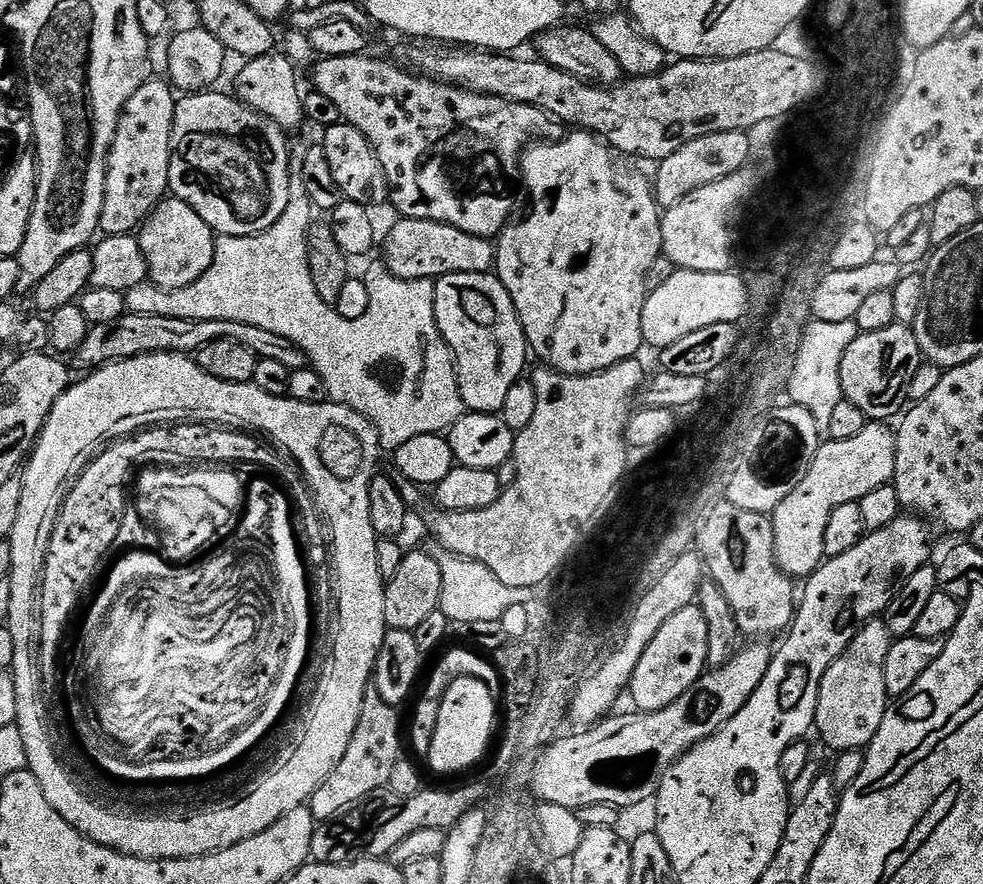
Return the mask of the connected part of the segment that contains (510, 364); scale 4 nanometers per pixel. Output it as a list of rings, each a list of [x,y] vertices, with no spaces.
[[[492,272],[446,274],[435,281],[435,286],[434,314],[456,362],[458,390],[465,409],[469,413],[499,414],[510,386],[525,375],[524,363],[530,360],[528,340],[514,302]]]

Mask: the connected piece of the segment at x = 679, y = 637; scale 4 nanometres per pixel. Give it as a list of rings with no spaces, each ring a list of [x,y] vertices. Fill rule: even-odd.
[[[699,606],[683,608],[654,634],[654,642],[646,646],[642,658],[632,675],[630,693],[637,709],[641,712],[657,712],[670,702],[674,702],[693,684],[699,676],[703,676],[708,663],[708,646],[706,644],[706,618]]]

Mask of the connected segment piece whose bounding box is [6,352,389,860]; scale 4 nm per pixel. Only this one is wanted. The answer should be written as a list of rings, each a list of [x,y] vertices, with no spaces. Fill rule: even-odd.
[[[159,352],[158,354],[146,354],[145,356],[135,356],[134,358],[126,358],[125,360],[116,360],[112,364],[106,365],[104,368],[98,368],[87,373],[85,380],[80,380],[68,387],[65,392],[60,395],[58,402],[54,402],[54,406],[48,415],[48,421],[44,423],[44,428],[40,432],[40,438],[36,442],[36,447],[32,449],[26,463],[22,468],[22,502],[18,502],[18,518],[14,521],[14,530],[12,536],[7,540],[10,546],[10,574],[7,580],[10,582],[10,614],[8,615],[6,626],[10,630],[10,634],[14,634],[14,642],[16,643],[16,663],[14,665],[14,675],[16,678],[16,689],[18,690],[18,714],[16,715],[16,723],[22,730],[22,739],[26,742],[26,758],[28,759],[27,771],[34,774],[34,778],[38,778],[38,786],[42,786],[42,794],[46,794],[46,802],[50,802],[50,806],[54,808],[62,816],[64,821],[78,830],[86,838],[90,838],[94,842],[98,842],[107,848],[113,848],[115,852],[121,852],[127,856],[137,856],[138,858],[146,858],[147,860],[181,860],[182,858],[194,858],[195,856],[209,856],[211,852],[218,850],[226,850],[230,846],[234,846],[238,842],[242,842],[246,838],[254,838],[254,834],[262,834],[262,830],[266,830],[270,826],[274,826],[274,822],[278,822],[278,818],[282,818],[282,814],[286,814],[295,808],[305,807],[311,801],[314,790],[318,790],[318,786],[322,786],[322,782],[326,782],[326,778],[330,774],[330,770],[334,770],[334,766],[342,758],[342,754],[346,754],[346,746],[350,746],[350,738],[354,738],[354,729],[358,727],[358,714],[362,714],[362,702],[366,690],[373,683],[374,673],[376,670],[376,659],[382,650],[382,642],[384,634],[388,631],[388,623],[386,622],[386,602],[384,601],[384,589],[386,582],[382,578],[382,574],[378,570],[378,554],[376,553],[376,541],[378,539],[374,530],[374,522],[370,522],[370,482],[378,475],[376,463],[380,460],[382,449],[380,447],[380,439],[374,430],[374,426],[362,414],[358,414],[354,410],[350,410],[341,404],[311,404],[310,402],[298,402],[286,396],[275,396],[274,394],[266,394],[266,390],[258,390],[258,386],[251,384],[231,384],[230,382],[222,382],[212,375],[206,374],[206,370],[202,370],[202,366],[196,364],[195,359],[191,355],[183,352]],[[172,416],[185,416],[188,421],[193,423],[216,422],[217,424],[225,424],[226,426],[234,426],[251,430],[253,433],[259,434],[261,437],[267,438],[277,449],[287,450],[294,457],[295,463],[305,464],[308,467],[308,476],[314,477],[317,483],[317,489],[321,492],[322,498],[325,499],[325,505],[328,507],[328,516],[332,516],[332,528],[336,528],[336,561],[334,566],[336,572],[340,572],[340,613],[342,614],[342,622],[340,624],[340,644],[336,644],[334,651],[336,652],[336,660],[332,660],[332,668],[328,668],[328,676],[324,676],[324,688],[320,688],[320,700],[316,700],[316,712],[312,712],[312,724],[308,724],[308,728],[300,728],[300,732],[296,732],[296,737],[292,737],[292,720],[288,720],[288,724],[284,724],[284,720],[279,721],[272,717],[262,719],[261,725],[257,729],[250,729],[253,733],[262,732],[280,732],[276,734],[278,738],[282,735],[290,740],[284,740],[280,752],[276,752],[274,762],[270,762],[264,770],[264,782],[254,782],[254,788],[232,788],[232,782],[218,782],[214,778],[216,768],[220,768],[222,764],[228,764],[232,758],[236,758],[240,752],[244,752],[246,748],[250,748],[252,744],[256,744],[256,738],[248,738],[248,742],[234,742],[232,739],[226,740],[219,745],[220,748],[216,753],[203,755],[200,759],[204,764],[204,776],[192,776],[190,784],[184,784],[181,790],[170,792],[170,802],[166,800],[160,804],[160,808],[156,810],[156,814],[136,814],[136,816],[118,816],[118,814],[108,814],[108,812],[100,812],[100,808],[92,808],[92,804],[84,804],[84,794],[80,794],[77,783],[68,780],[68,776],[64,776],[64,771],[60,772],[60,760],[56,760],[56,752],[52,752],[52,740],[48,740],[48,720],[44,720],[44,700],[40,700],[40,688],[36,688],[36,680],[40,676],[40,665],[38,663],[37,653],[34,651],[34,632],[33,630],[40,627],[40,587],[44,581],[44,563],[46,562],[46,554],[50,546],[50,538],[54,534],[54,526],[58,522],[58,514],[60,508],[66,502],[66,498],[70,494],[70,490],[76,485],[76,479],[87,470],[88,465],[92,463],[96,457],[104,453],[105,448],[109,444],[115,444],[116,441],[124,439],[126,436],[133,435],[141,430],[147,430],[153,426],[167,426],[172,421]]]

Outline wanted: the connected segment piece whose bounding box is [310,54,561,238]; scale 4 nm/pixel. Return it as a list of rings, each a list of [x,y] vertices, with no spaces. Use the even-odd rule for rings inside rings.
[[[372,55],[320,58],[310,75],[316,83],[313,84],[315,91],[326,94],[338,106],[341,121],[362,130],[370,146],[374,146],[388,179],[390,204],[405,220],[433,220],[453,224],[471,236],[499,236],[514,216],[512,207],[516,204],[516,188],[518,192],[521,179],[521,156],[533,142],[559,137],[561,125],[553,122],[541,108],[443,84],[441,80],[431,80]]]

